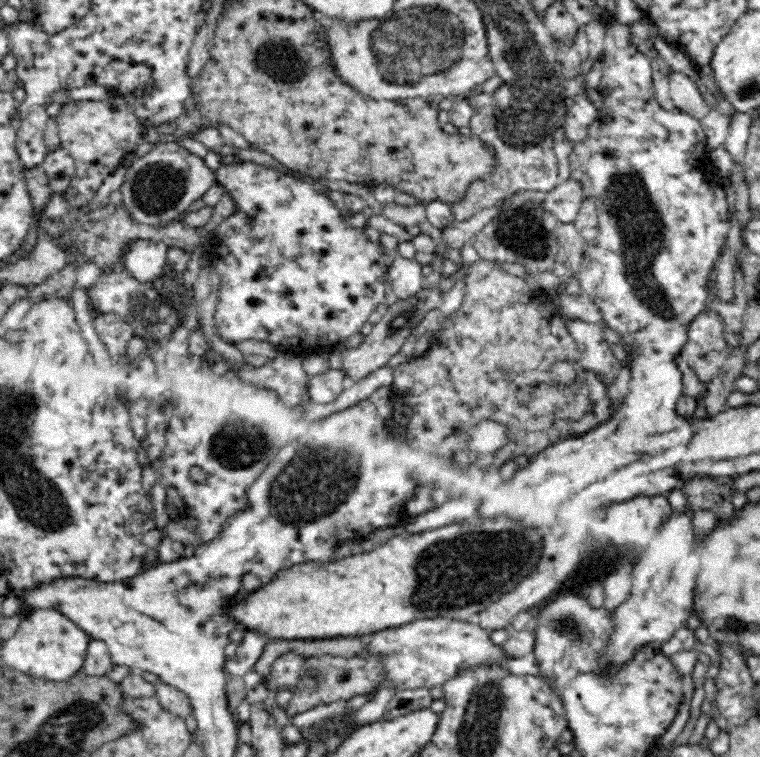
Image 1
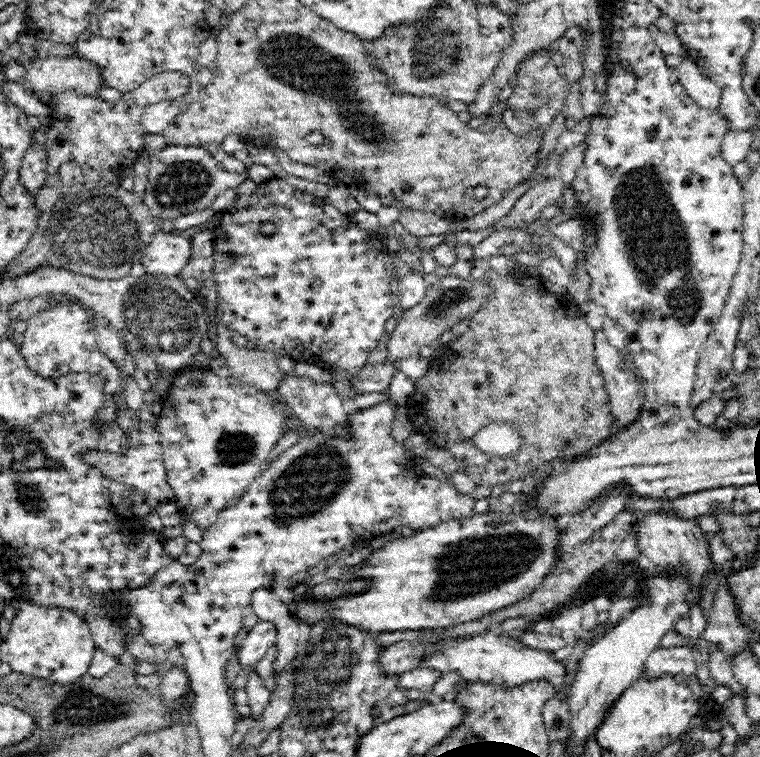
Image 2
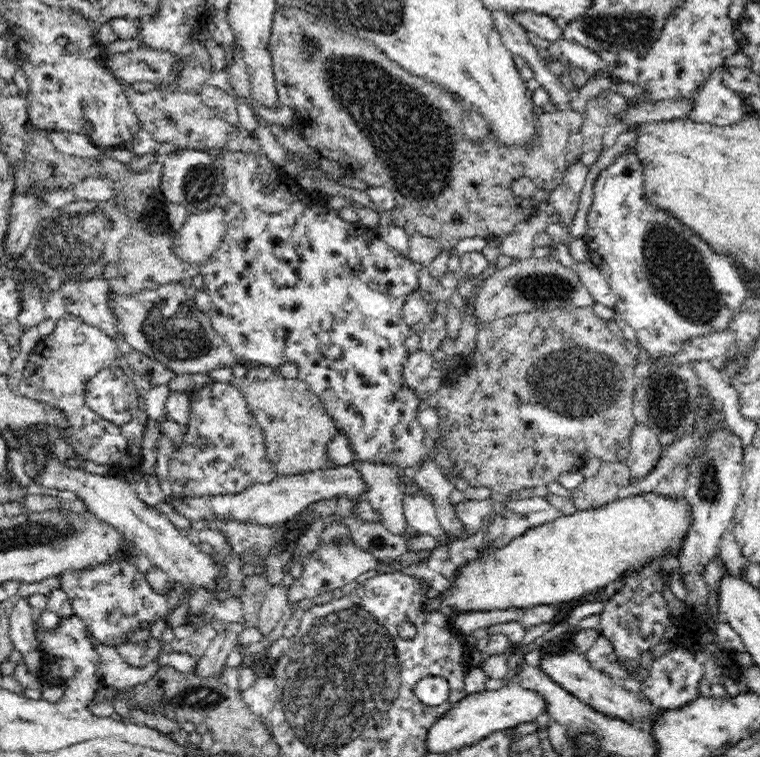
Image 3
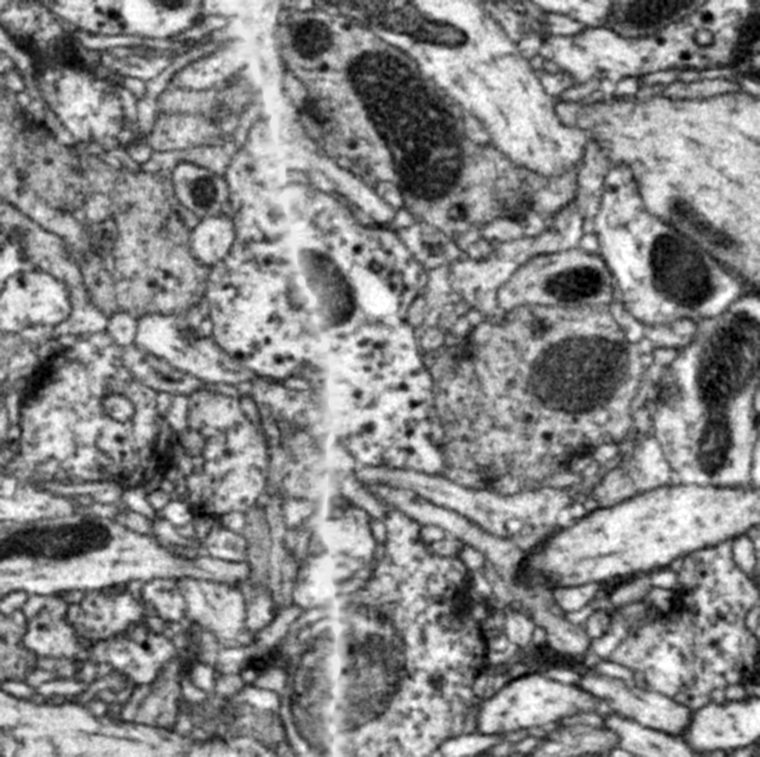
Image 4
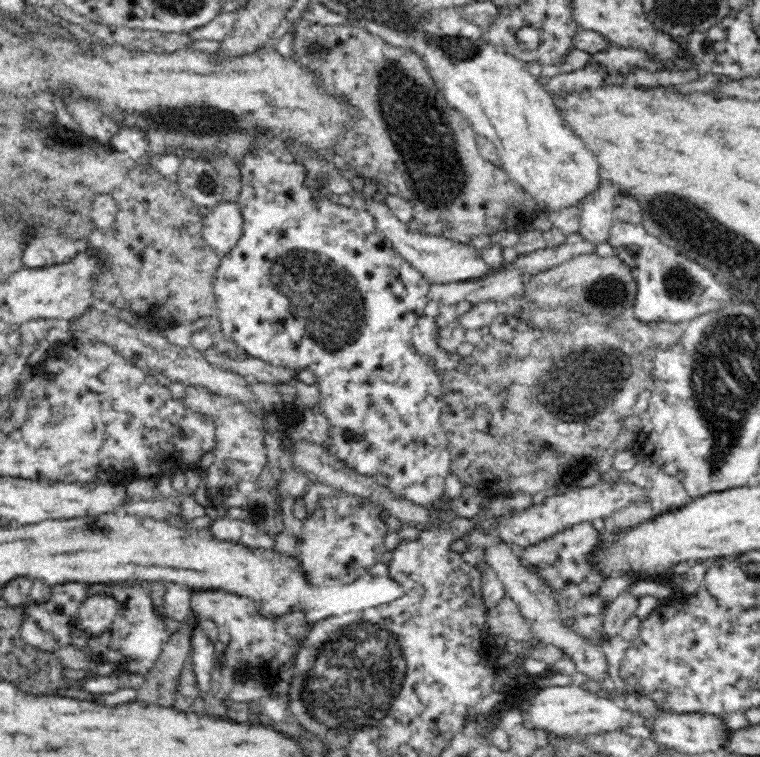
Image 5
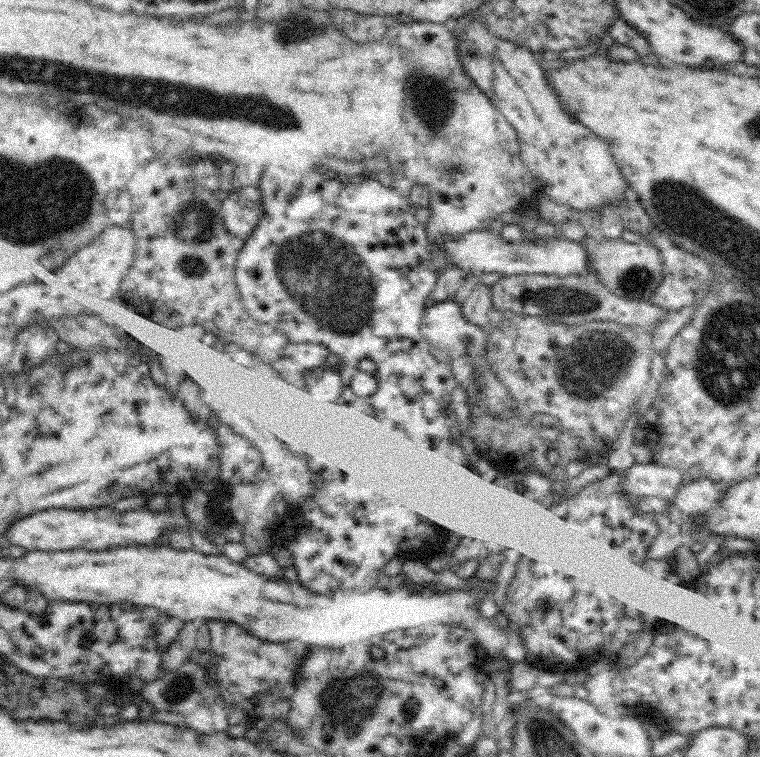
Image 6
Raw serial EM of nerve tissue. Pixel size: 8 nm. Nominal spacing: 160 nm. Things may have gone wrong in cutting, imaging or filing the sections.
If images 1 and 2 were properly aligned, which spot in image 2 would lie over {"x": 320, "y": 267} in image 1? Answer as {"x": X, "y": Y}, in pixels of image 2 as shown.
{"x": 326, "y": 269}

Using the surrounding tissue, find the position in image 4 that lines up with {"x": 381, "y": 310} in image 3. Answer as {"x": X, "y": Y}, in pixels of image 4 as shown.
{"x": 380, "y": 301}

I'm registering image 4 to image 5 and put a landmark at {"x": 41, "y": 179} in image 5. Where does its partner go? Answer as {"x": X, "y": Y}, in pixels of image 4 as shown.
{"x": 42, "y": 188}

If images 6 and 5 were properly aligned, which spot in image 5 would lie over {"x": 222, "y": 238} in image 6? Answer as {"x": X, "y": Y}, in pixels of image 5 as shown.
{"x": 216, "y": 250}

